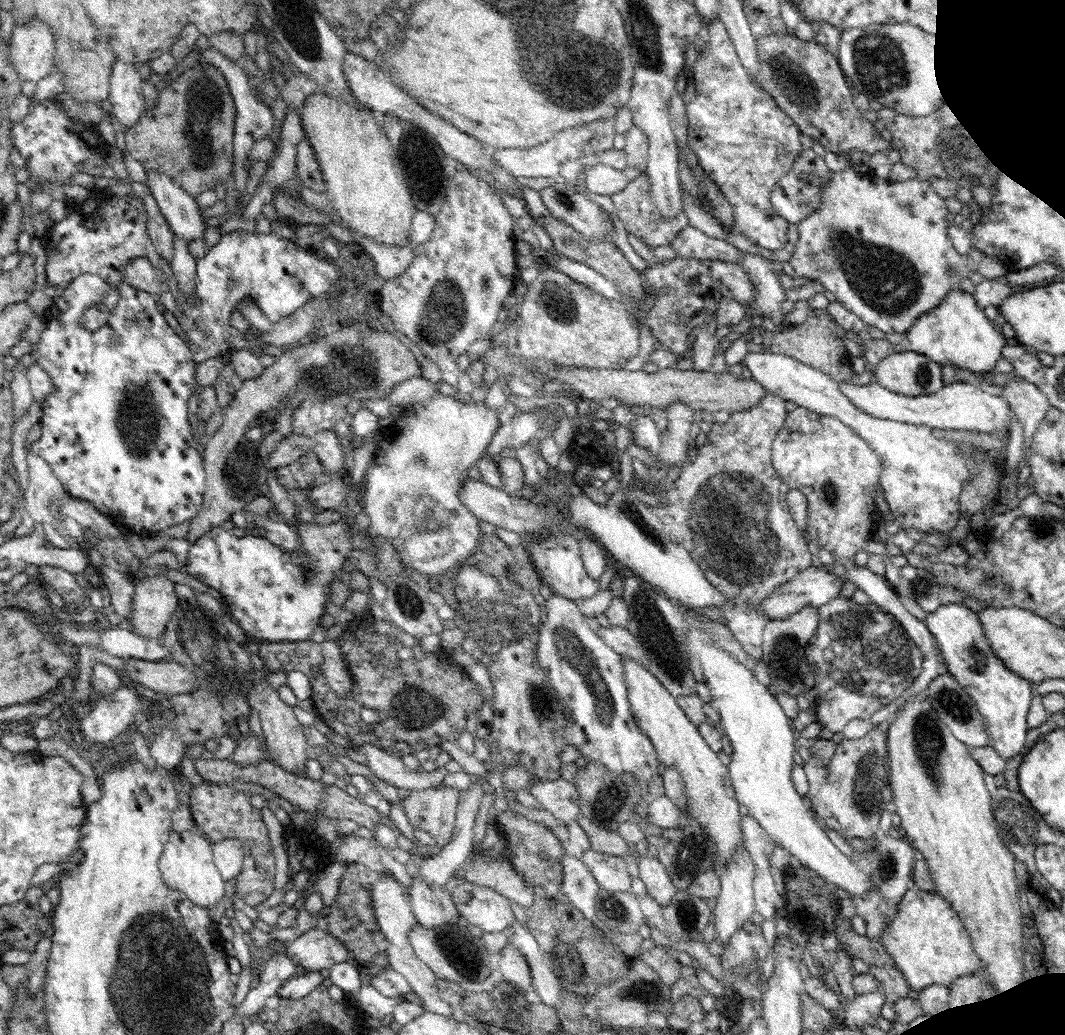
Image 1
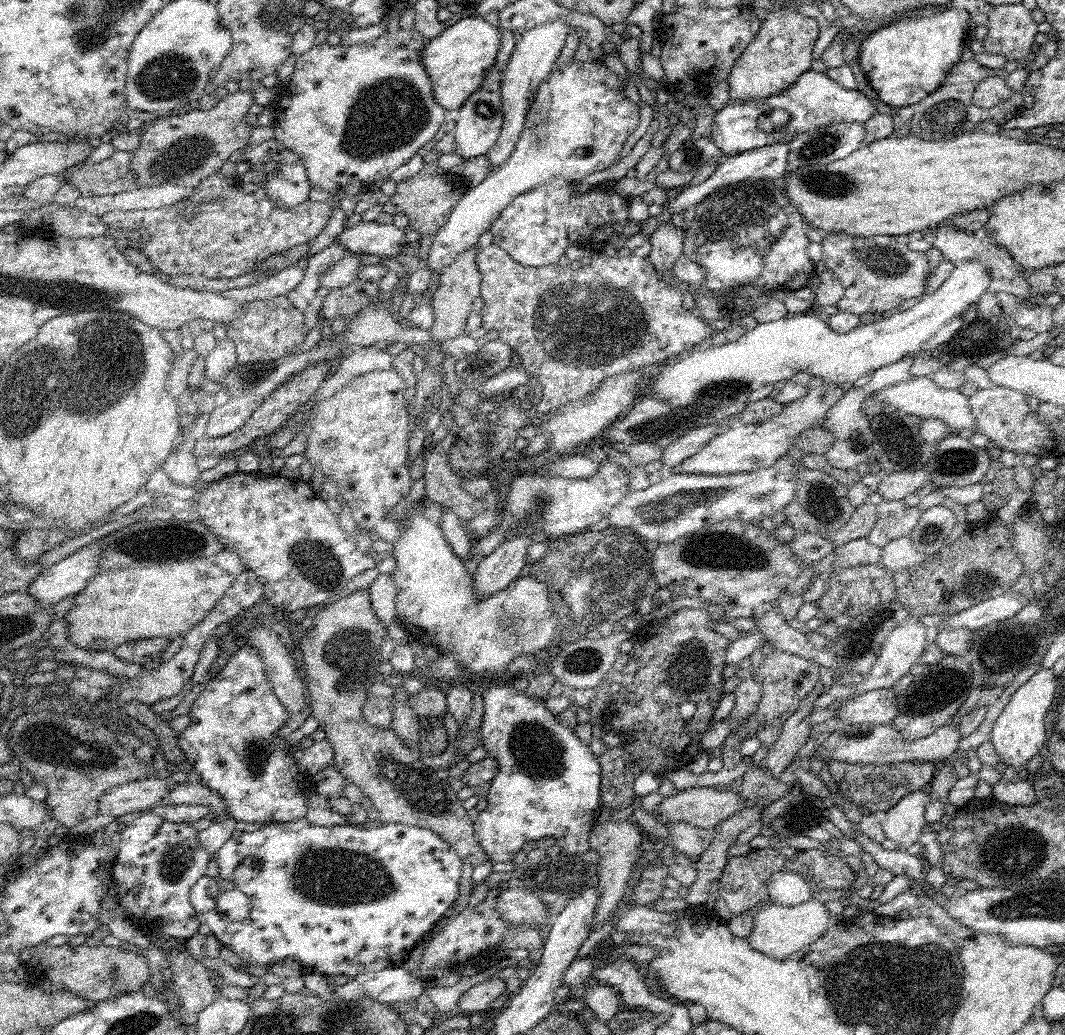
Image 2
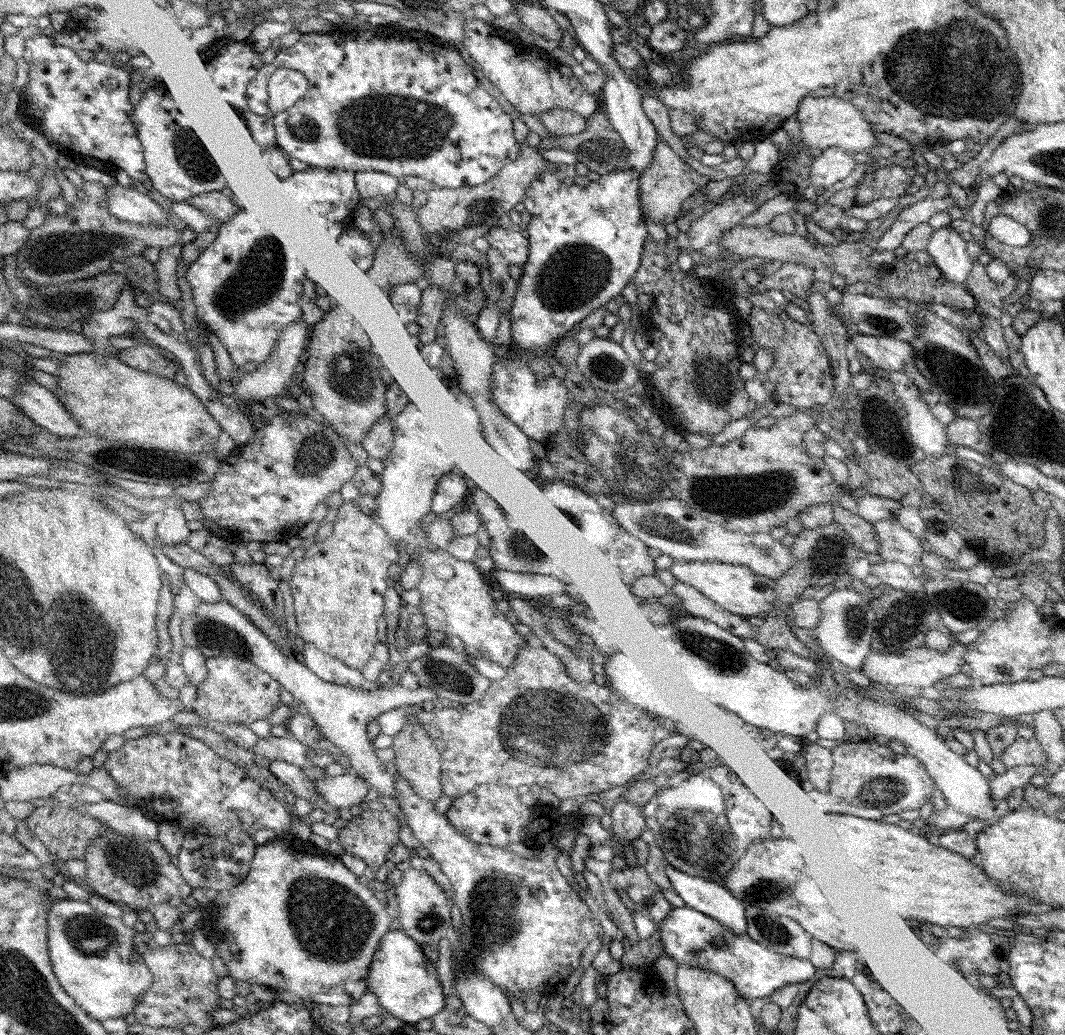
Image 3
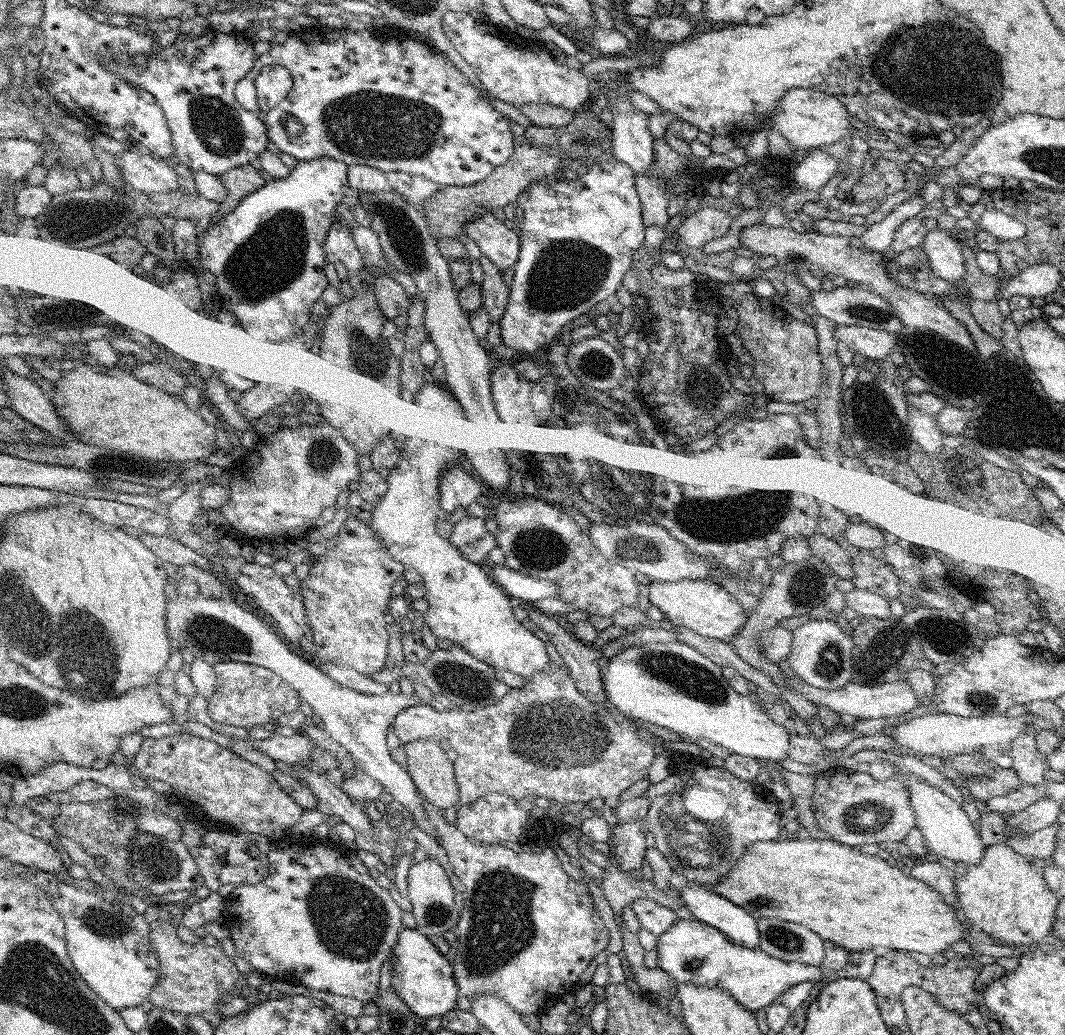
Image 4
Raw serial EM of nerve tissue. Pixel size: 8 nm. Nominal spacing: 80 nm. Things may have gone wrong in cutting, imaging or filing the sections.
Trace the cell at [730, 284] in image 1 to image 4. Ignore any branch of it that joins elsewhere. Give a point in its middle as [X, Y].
[294, 750]

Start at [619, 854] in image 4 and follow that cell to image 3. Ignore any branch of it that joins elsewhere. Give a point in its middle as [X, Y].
[627, 819]

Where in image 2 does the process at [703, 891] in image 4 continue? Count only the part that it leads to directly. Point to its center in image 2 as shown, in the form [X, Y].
[770, 163]

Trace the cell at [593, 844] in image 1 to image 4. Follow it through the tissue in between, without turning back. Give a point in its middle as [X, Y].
[838, 560]

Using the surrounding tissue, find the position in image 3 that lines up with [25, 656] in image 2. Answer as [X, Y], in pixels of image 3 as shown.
[27, 338]

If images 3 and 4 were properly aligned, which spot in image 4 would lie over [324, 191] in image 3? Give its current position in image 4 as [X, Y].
[313, 189]

